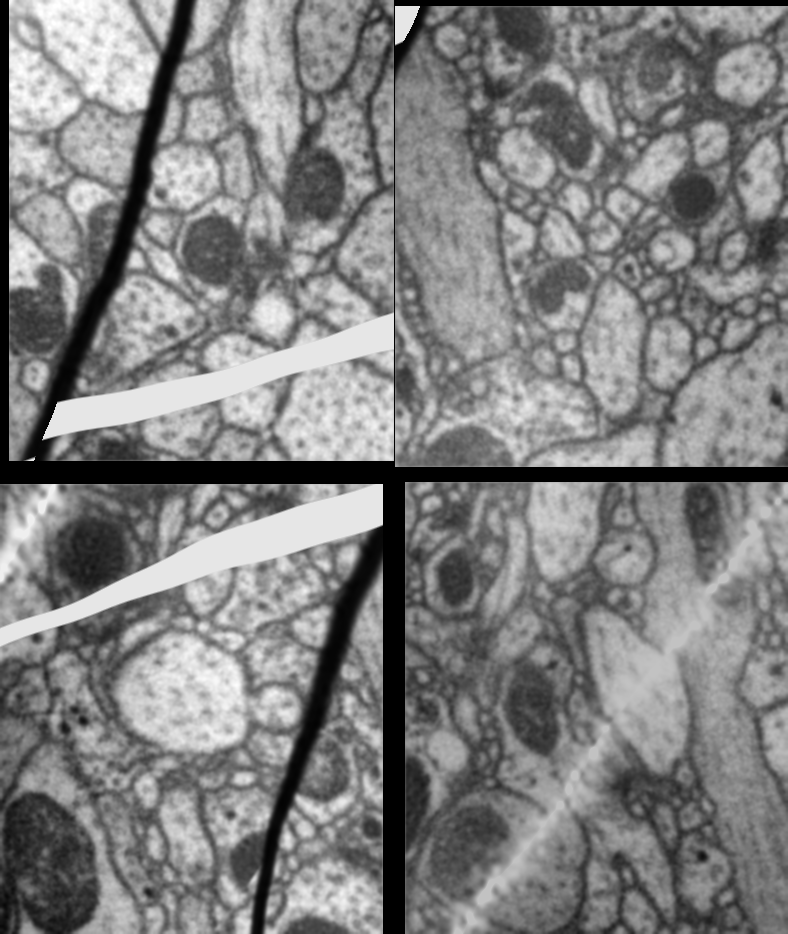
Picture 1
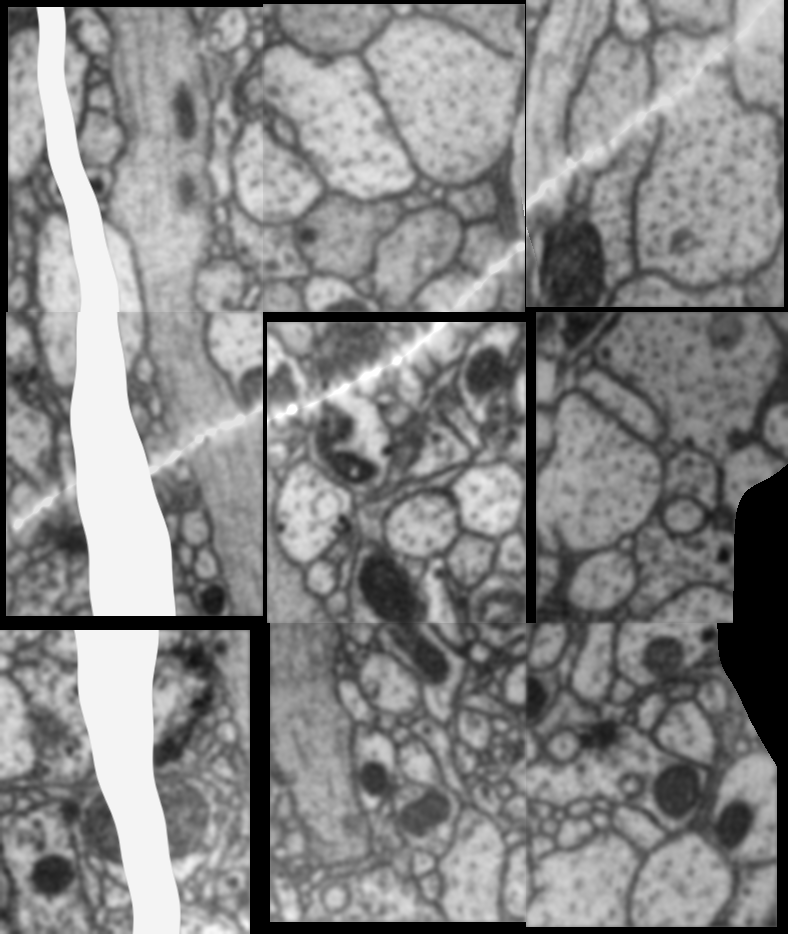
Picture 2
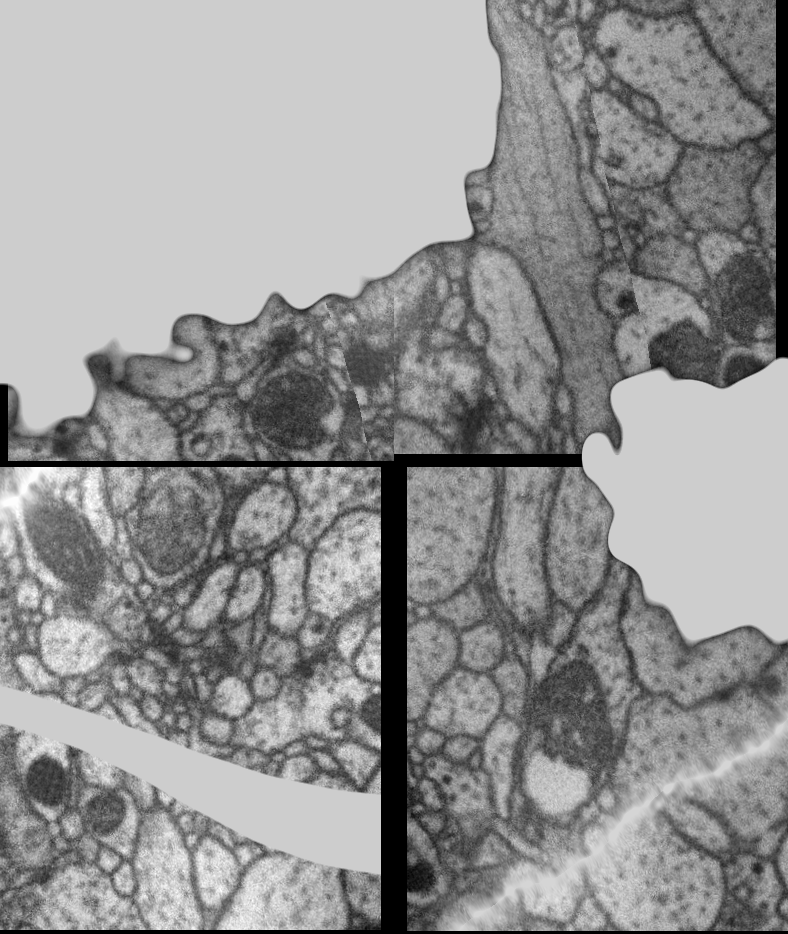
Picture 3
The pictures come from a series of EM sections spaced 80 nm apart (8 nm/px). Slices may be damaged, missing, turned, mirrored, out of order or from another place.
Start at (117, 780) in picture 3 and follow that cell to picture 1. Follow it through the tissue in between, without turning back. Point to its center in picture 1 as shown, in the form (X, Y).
(560, 239)

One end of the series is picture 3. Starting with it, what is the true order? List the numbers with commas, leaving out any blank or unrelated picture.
3, 2, 1

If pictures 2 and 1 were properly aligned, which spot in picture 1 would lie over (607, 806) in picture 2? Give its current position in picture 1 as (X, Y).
(774, 304)

